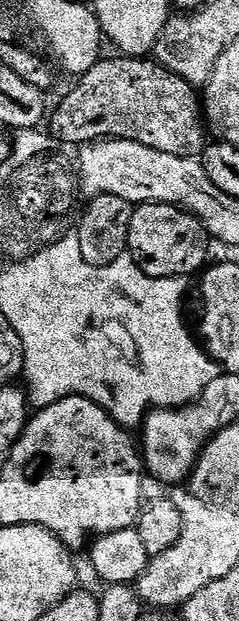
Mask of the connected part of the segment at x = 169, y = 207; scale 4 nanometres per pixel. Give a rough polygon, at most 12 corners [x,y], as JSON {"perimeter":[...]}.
{"perimeter":[[179,204],[134,207],[129,248],[164,275],[207,264],[211,237]]}

